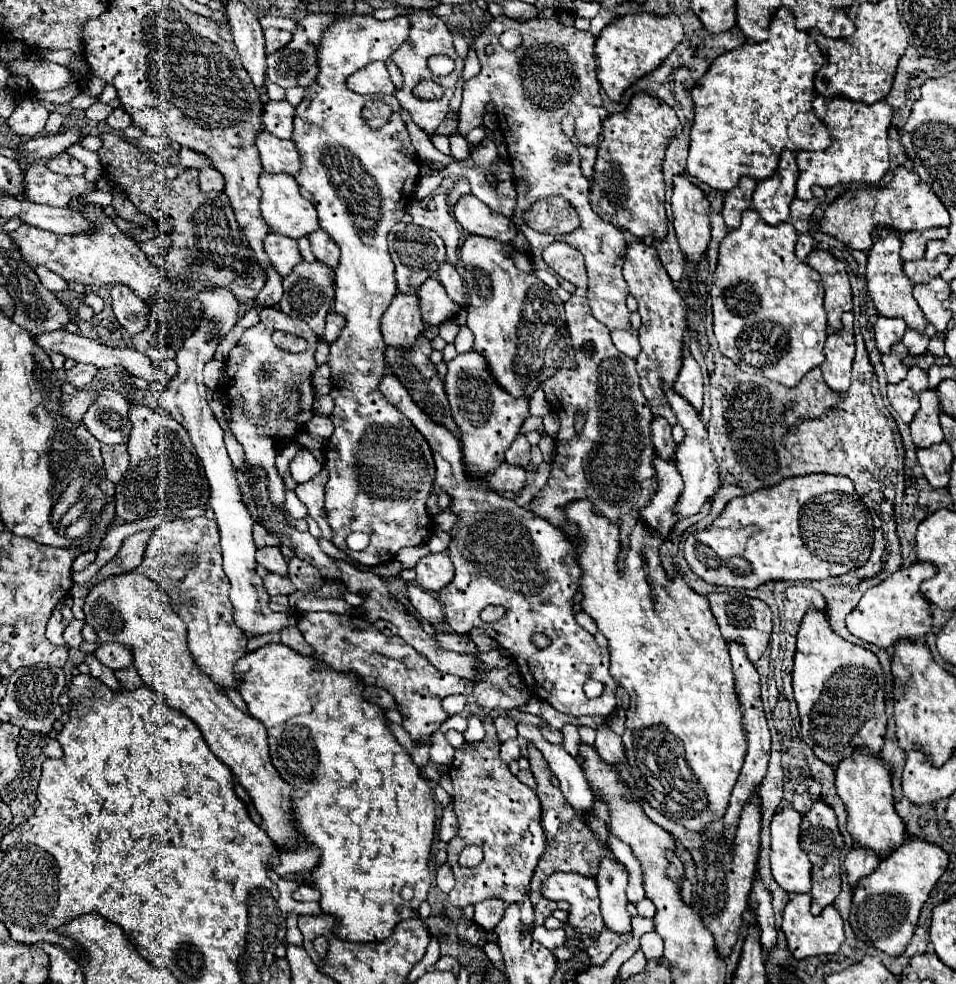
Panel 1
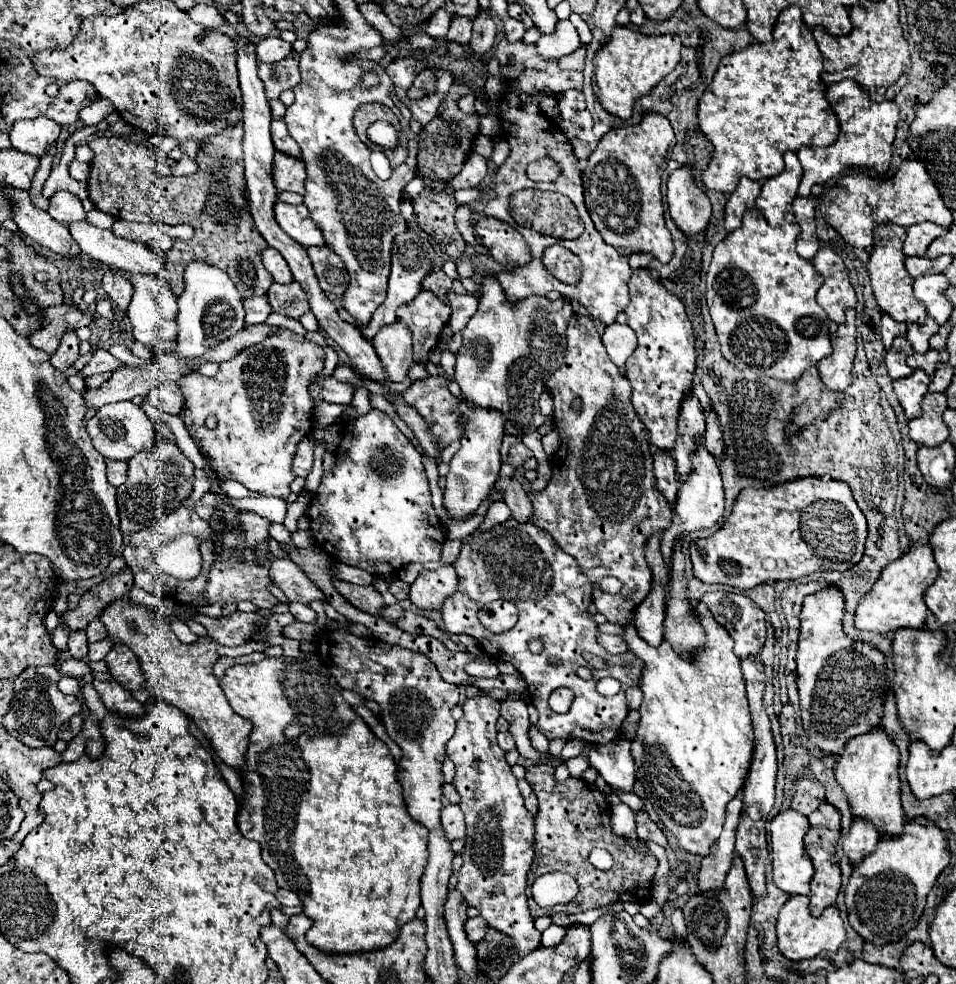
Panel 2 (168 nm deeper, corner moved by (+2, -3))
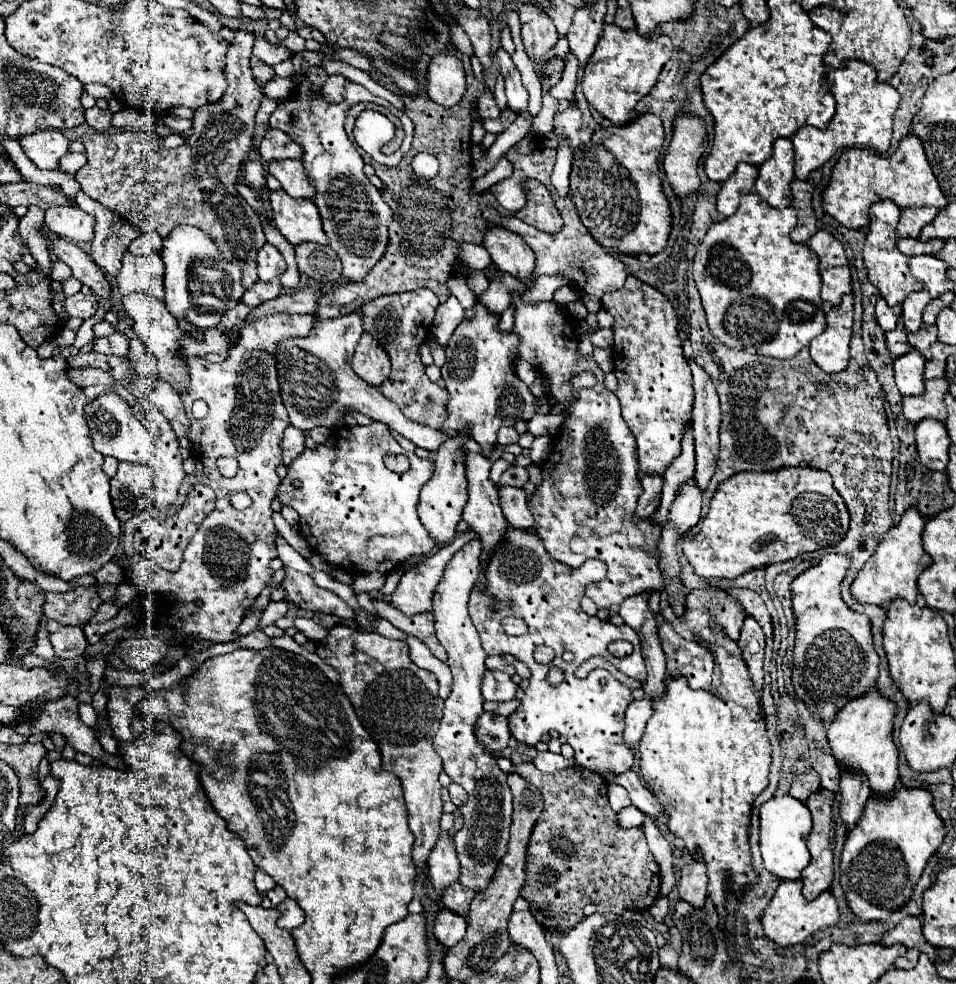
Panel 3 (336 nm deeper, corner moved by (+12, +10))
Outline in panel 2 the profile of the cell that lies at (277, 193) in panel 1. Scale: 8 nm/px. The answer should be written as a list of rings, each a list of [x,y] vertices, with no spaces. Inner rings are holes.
[[[277,200],[273,212],[275,212],[275,222],[279,224],[279,228],[285,234],[289,234],[295,242],[299,242],[303,248],[325,244],[323,234],[311,220],[305,204],[295,206],[295,204],[285,204],[285,202]]]

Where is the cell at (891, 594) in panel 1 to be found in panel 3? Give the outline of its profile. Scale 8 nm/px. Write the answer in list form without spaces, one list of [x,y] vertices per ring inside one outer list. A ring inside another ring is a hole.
[[[909,509],[909,513],[903,513],[901,521],[885,533],[883,541],[877,545],[873,557],[863,565],[863,569],[857,573],[851,593],[861,603],[873,603],[885,607],[895,597],[907,599],[911,605],[915,603],[919,591],[917,591],[917,577],[931,565],[931,557],[923,549],[921,533],[925,527],[925,517],[917,513],[917,509]]]

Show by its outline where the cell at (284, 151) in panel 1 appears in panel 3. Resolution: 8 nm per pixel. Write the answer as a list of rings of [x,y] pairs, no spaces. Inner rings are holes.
[[[285,159],[285,161],[271,161],[269,173],[275,175],[275,179],[281,183],[281,189],[289,193],[295,199],[313,199],[315,197],[315,185],[309,181],[303,163],[295,159]]]

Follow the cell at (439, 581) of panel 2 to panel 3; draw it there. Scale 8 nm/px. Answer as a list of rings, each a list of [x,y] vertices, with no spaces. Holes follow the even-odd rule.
[[[469,533],[457,537],[451,545],[447,545],[441,551],[437,551],[435,555],[431,555],[425,563],[403,573],[395,593],[389,597],[389,603],[395,609],[399,609],[401,613],[405,613],[407,617],[431,611],[431,599],[433,599],[437,583],[443,577],[445,565],[449,563],[453,553],[459,551],[465,545],[465,541],[469,541],[469,539],[471,539]]]

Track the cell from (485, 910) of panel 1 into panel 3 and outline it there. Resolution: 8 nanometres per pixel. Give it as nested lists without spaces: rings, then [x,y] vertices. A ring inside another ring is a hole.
[[[447,909],[439,911],[433,927],[433,937],[437,937],[437,943],[441,943],[445,949],[451,949],[463,939],[465,931],[467,931],[467,921],[461,915],[451,913]]]

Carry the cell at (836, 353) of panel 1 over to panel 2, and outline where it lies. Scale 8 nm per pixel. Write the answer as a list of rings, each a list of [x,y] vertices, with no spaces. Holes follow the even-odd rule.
[[[847,310],[847,320],[831,334],[833,354],[817,364],[823,384],[829,390],[843,390],[851,384],[851,368],[855,358],[855,310]]]

